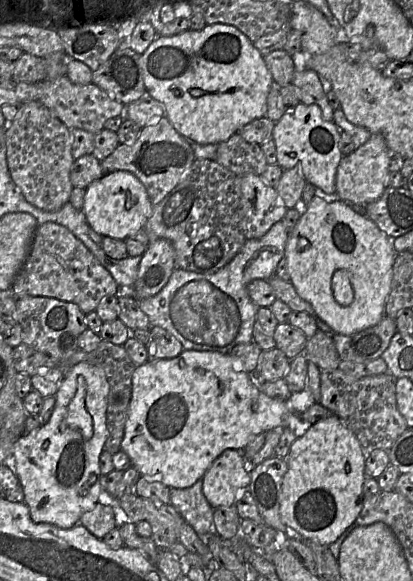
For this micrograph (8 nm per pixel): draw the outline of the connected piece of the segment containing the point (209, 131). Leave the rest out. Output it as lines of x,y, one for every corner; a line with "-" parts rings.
206,25
204,29
199,31
187,30
169,37
157,36
146,51
141,55
141,58
143,81
146,93
164,105
166,110
165,117
170,121
175,130
188,140
203,145
219,144
227,141
232,135
238,133
238,131
246,124
255,119
265,117
266,115
267,97
273,85
272,75
264,62
264,56
254,47
253,42
232,25

